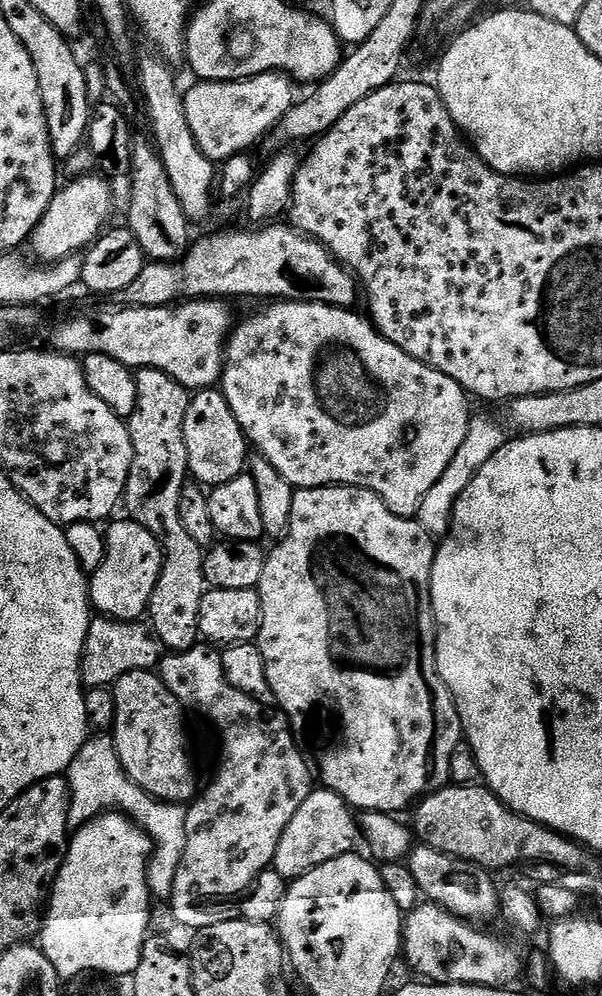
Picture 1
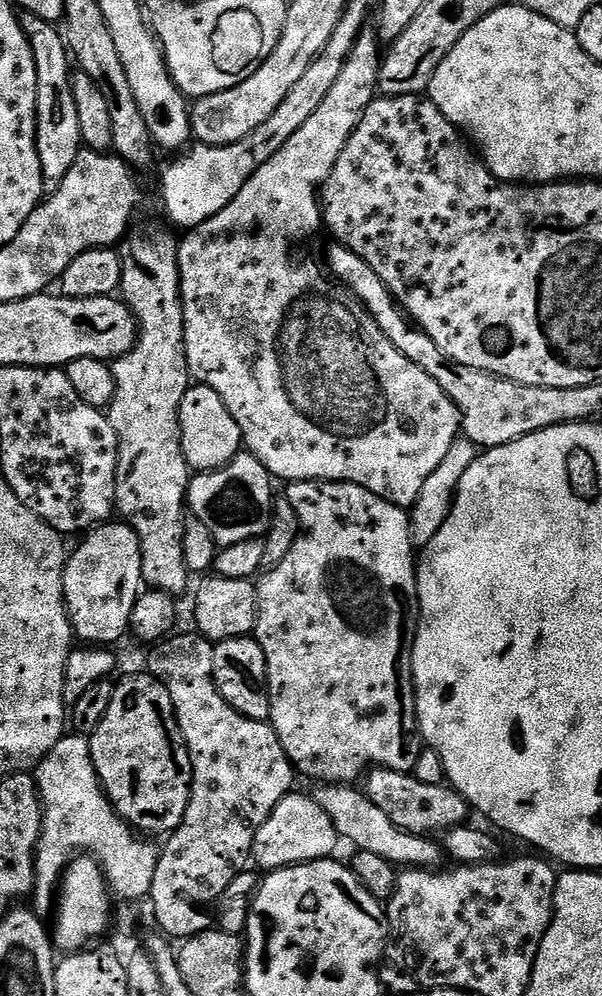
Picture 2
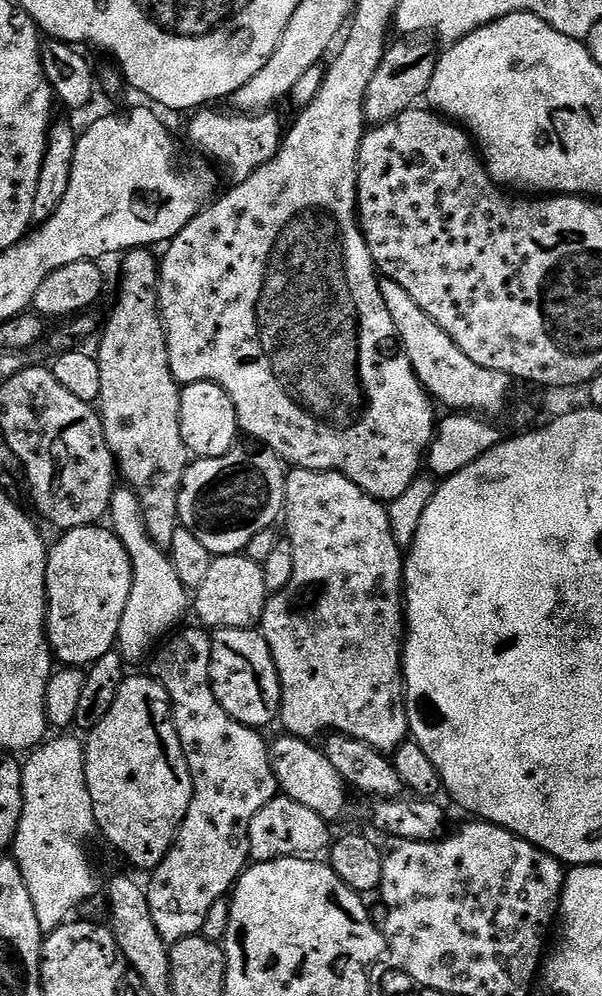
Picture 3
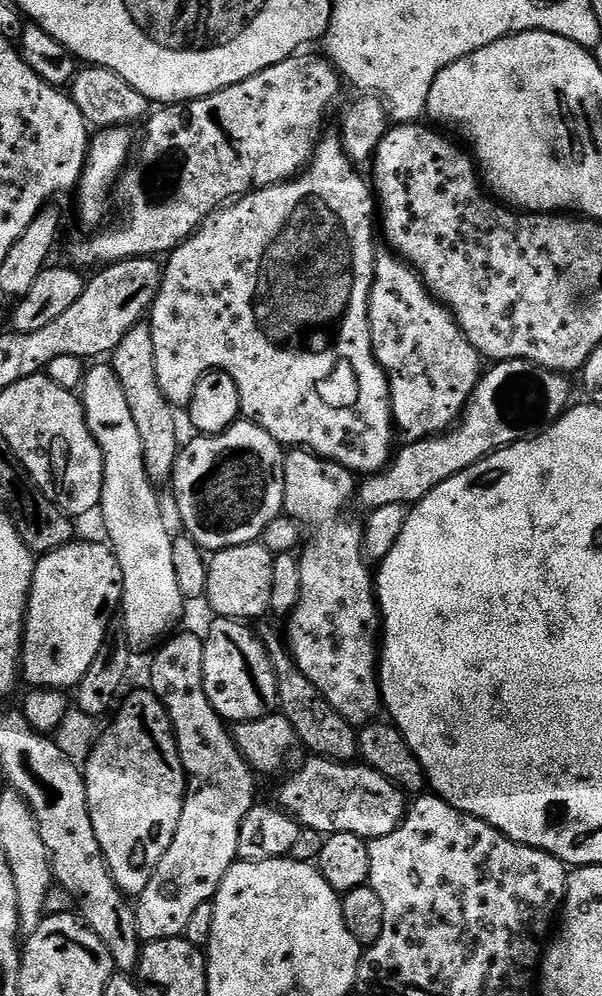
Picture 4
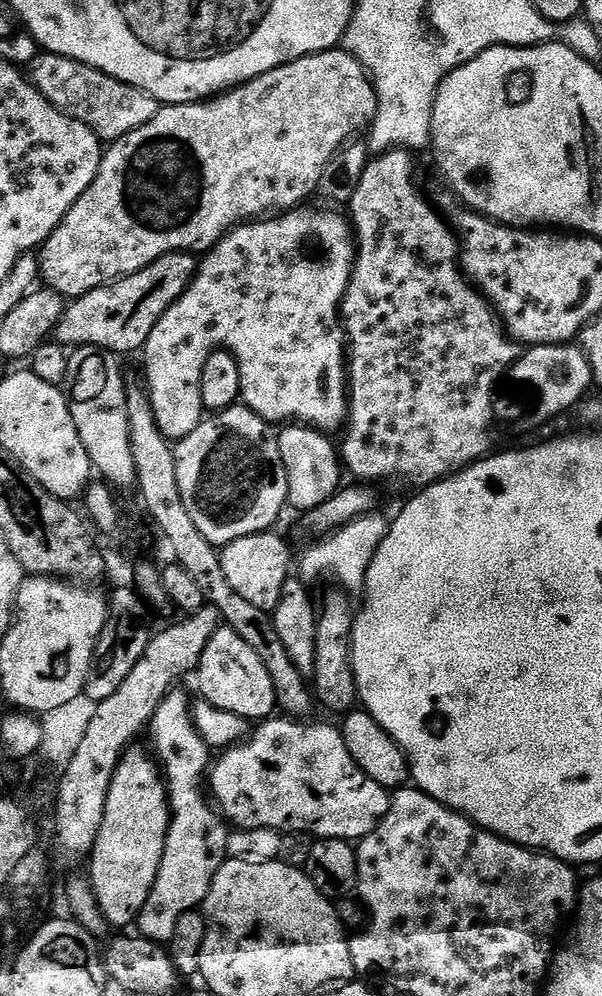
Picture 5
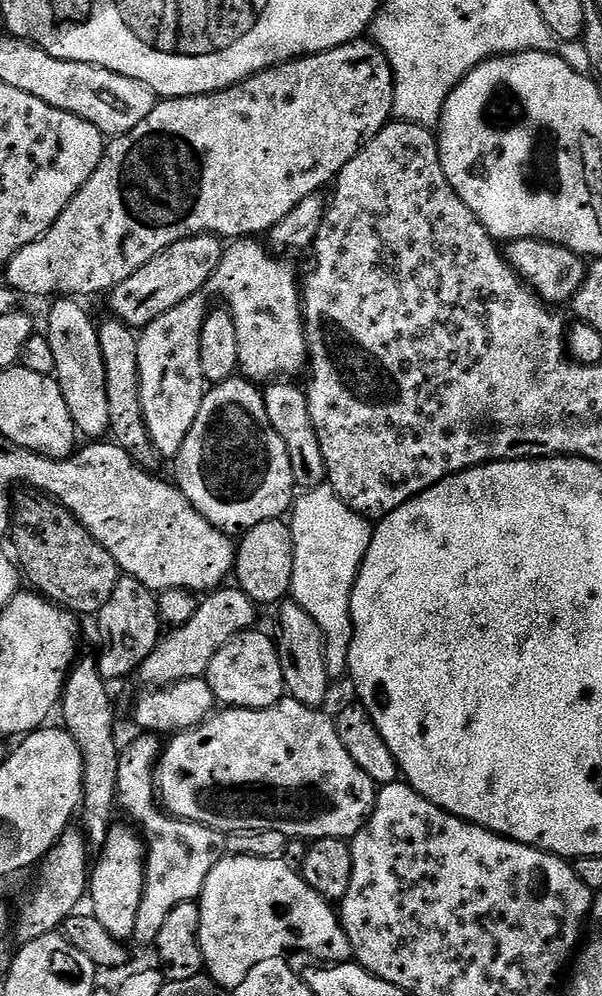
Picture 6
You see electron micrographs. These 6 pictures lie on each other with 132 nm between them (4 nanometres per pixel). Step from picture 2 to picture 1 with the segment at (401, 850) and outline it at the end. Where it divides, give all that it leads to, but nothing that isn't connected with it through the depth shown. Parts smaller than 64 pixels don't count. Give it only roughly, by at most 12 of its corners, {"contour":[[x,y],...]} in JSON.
{"contour":[[417,843],[406,863],[425,901],[497,919],[493,873]]}

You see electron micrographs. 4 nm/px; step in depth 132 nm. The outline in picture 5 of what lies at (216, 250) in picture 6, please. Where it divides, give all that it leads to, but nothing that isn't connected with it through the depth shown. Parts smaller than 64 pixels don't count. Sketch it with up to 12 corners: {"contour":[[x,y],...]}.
{"contour":[[171,252],[67,305],[55,339],[141,351],[197,267]]}

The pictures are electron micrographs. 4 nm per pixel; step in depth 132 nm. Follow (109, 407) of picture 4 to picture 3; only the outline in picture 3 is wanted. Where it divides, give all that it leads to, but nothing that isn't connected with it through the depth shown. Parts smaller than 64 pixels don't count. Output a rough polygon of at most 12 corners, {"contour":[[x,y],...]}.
{"contour":[[127,486],[109,519],[132,560],[119,627],[127,665],[182,621],[187,588]]}

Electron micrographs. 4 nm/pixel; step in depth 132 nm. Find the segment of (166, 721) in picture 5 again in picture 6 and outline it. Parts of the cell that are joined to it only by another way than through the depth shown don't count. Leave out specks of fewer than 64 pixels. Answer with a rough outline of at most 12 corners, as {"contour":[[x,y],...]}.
{"contour":[[162,740],[120,752],[116,803],[146,845],[135,943],[155,945],[222,859],[213,828],[158,807]]}

